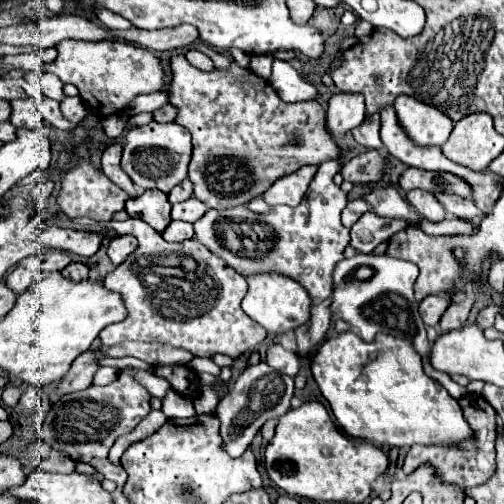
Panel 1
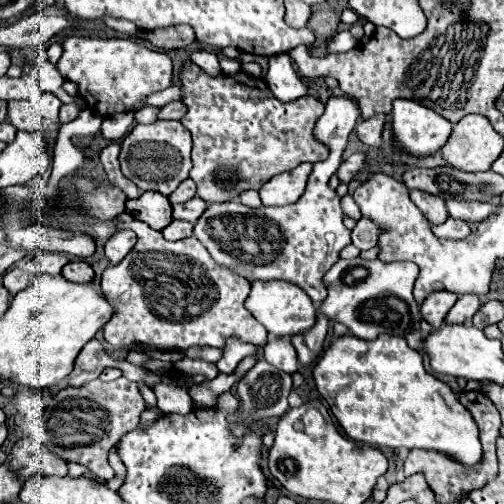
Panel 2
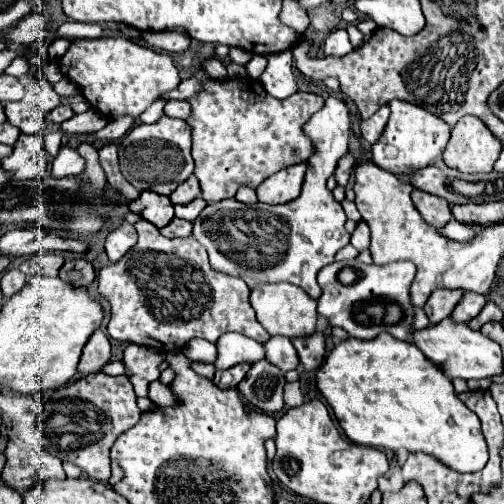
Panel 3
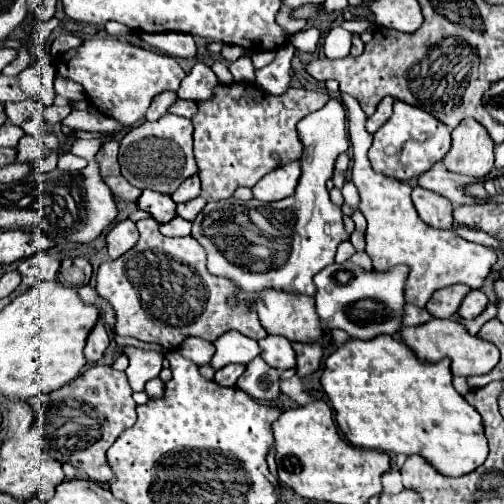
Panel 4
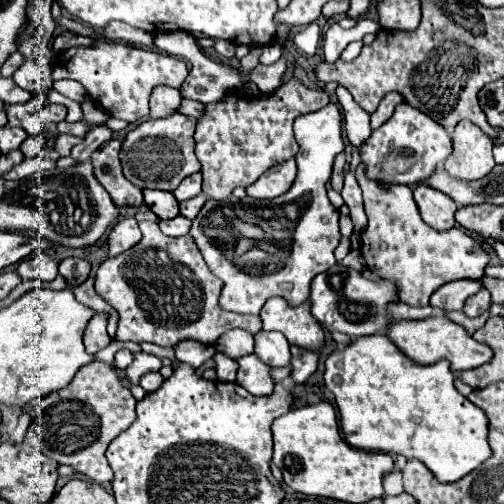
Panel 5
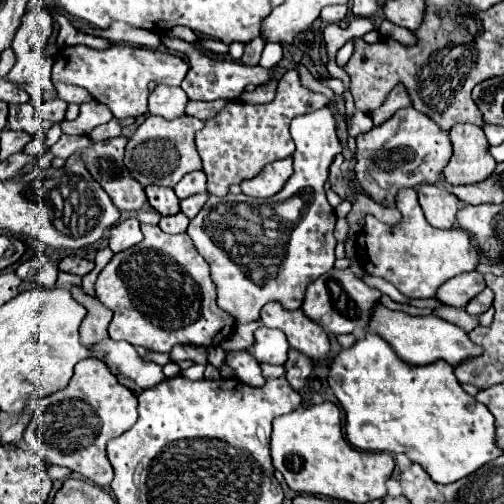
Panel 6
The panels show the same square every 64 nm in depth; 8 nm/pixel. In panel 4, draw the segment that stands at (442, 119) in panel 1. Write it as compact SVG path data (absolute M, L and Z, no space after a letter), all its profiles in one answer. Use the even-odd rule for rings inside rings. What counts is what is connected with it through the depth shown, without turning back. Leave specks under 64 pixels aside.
M396 100L390 120L374 134L368 158L372 162L372 168L376 168L378 172L408 182L418 178L418 174L426 172L428 168L432 168L432 164L440 162L446 156L448 148L450 148L450 128L446 124L442 124L432 114L416 106Z

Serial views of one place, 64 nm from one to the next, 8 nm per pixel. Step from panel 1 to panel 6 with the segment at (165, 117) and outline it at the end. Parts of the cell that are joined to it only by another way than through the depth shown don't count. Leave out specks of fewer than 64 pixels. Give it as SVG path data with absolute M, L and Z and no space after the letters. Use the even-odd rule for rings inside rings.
M190 100L188 106L186 106L186 110L184 110L184 114L196 116L196 118L200 118L200 120L208 120L208 118L212 118L220 108L224 108L226 102L228 102L228 100L216 100L216 102L194 102L194 100Z

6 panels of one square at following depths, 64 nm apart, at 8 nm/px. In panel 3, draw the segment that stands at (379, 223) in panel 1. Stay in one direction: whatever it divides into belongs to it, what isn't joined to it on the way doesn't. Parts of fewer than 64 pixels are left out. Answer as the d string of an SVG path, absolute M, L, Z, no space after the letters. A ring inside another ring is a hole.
M358 222L356 230L352 232L352 242L350 242L356 250L366 250L370 246L370 228L366 222Z

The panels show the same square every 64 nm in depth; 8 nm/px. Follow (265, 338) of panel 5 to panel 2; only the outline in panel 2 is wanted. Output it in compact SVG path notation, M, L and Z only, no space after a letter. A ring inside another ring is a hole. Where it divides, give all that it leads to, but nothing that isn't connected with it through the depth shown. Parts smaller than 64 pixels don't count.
M270 338L268 344L264 346L264 358L268 364L276 366L282 372L294 374L298 370L298 356L296 350L290 342L282 338Z

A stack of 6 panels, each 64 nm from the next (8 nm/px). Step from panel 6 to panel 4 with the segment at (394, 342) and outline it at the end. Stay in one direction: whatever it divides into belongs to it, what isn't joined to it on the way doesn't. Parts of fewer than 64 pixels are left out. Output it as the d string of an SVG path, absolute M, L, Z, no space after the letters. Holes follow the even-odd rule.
M444 318L444 320L430 320L422 326L414 326L414 328L402 328L400 332L400 340L404 344L408 344L416 356L428 360L428 362L440 362L442 358L448 358L452 364L450 364L450 370L454 376L480 376L480 374L488 374L498 362L500 362L500 350L478 338L478 336L472 336L460 322L452 320L452 318Z

